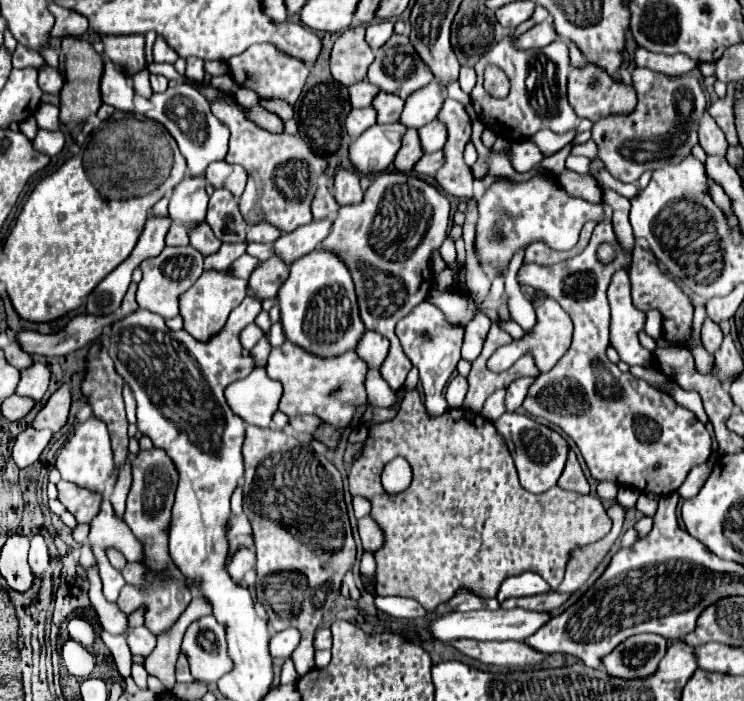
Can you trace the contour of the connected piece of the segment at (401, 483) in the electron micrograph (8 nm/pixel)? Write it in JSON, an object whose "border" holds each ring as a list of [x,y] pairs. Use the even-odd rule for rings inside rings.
{"border":[[[397,457],[385,466],[381,483],[387,493],[398,494],[409,487],[412,478],[412,469],[408,461],[403,457]]]}

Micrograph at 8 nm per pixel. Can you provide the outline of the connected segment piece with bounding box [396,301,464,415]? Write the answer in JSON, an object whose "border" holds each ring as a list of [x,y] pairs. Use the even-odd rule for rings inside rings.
{"border":[[[424,301],[418,307],[414,307],[404,319],[400,319],[400,323],[396,325],[396,335],[402,343],[402,349],[408,355],[408,359],[420,369],[420,383],[424,387],[428,413],[442,415],[448,409],[446,399],[442,397],[442,389],[446,387],[450,375],[454,373],[454,369],[460,361],[464,327],[448,323],[446,315],[436,305]]]}

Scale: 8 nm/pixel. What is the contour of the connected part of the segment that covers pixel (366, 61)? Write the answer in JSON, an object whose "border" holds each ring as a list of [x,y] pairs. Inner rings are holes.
{"border":[[[348,27],[336,41],[330,53],[332,77],[342,85],[358,83],[366,79],[366,71],[374,61],[374,53],[364,39],[366,27]]]}

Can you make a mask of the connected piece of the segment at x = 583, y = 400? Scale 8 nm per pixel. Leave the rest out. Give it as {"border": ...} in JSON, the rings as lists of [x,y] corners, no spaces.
{"border":[[[602,221],[596,225],[588,247],[578,257],[556,263],[556,265],[524,263],[518,271],[516,279],[520,285],[528,285],[534,291],[544,293],[546,297],[556,299],[574,321],[574,337],[572,337],[570,349],[562,355],[562,359],[548,373],[538,375],[538,379],[530,387],[528,399],[524,399],[522,407],[530,415],[542,417],[542,419],[558,425],[562,431],[566,431],[574,439],[574,443],[578,445],[594,479],[598,479],[598,481],[608,479],[620,487],[632,487],[640,493],[652,493],[658,497],[670,495],[670,493],[678,491],[680,483],[684,483],[684,479],[692,467],[708,461],[708,457],[712,453],[712,449],[710,449],[712,439],[710,439],[706,427],[702,425],[702,421],[698,421],[698,417],[692,411],[680,407],[670,395],[660,393],[658,389],[648,385],[644,379],[620,381],[622,371],[606,357],[608,323],[610,323],[610,305],[606,299],[606,289],[608,289],[612,275],[616,271],[630,267],[632,255],[628,255],[628,251],[622,251],[622,247],[618,247],[616,261],[610,265],[602,265],[602,263],[598,263],[594,253],[596,253],[596,247],[604,241],[618,245],[610,221]]]}

